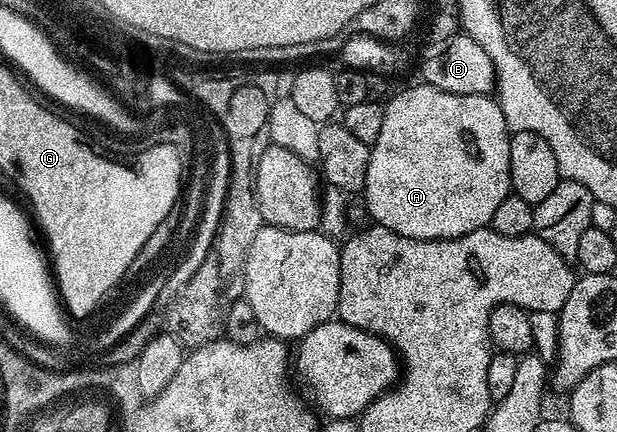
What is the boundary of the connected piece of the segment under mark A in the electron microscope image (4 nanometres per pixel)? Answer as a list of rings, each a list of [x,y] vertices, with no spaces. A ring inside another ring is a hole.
[[[417,85],[394,95],[390,103],[385,104],[384,126],[380,128],[380,137],[370,147],[370,160],[368,161],[368,177],[366,178],[366,207],[375,224],[387,227],[392,233],[400,233],[404,237],[413,239],[455,239],[461,235],[467,235],[478,231],[481,227],[489,227],[492,221],[492,213],[496,213],[500,201],[504,201],[510,190],[510,166],[508,165],[508,149],[510,148],[511,130],[506,126],[506,118],[502,112],[497,98],[490,95],[453,95],[444,93],[435,87]]]

